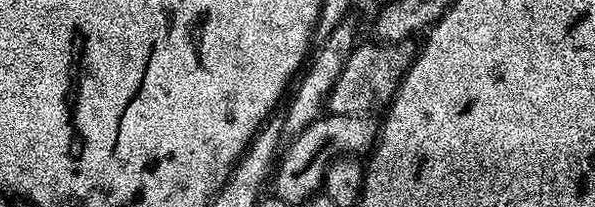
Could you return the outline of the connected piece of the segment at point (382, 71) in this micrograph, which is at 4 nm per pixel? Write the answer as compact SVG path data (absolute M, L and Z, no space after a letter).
M413 40L393 43L359 44L352 51L348 63L344 63L344 71L340 71L340 79L336 79L336 87L332 87L328 109L330 113L348 117L365 117L377 114L389 106L394 92L402 77L410 70L410 64L416 56L416 45Z

